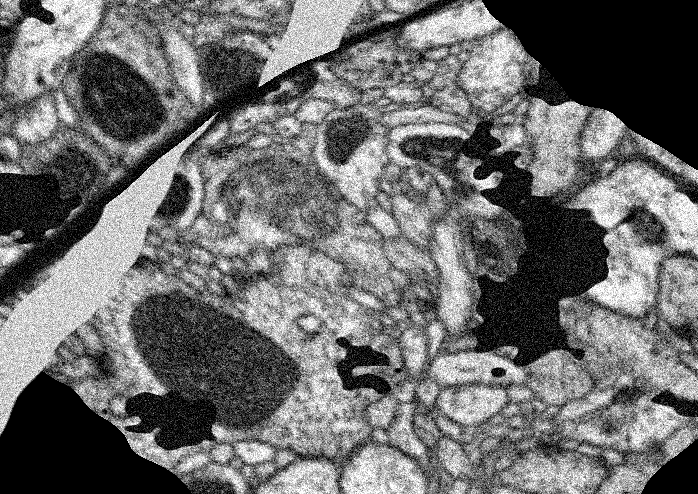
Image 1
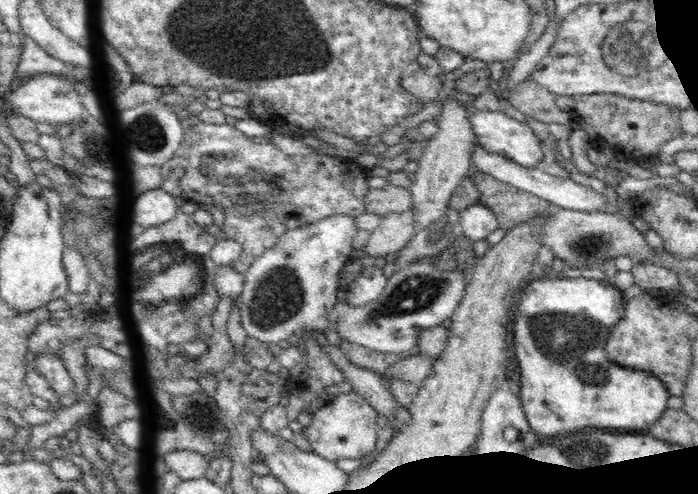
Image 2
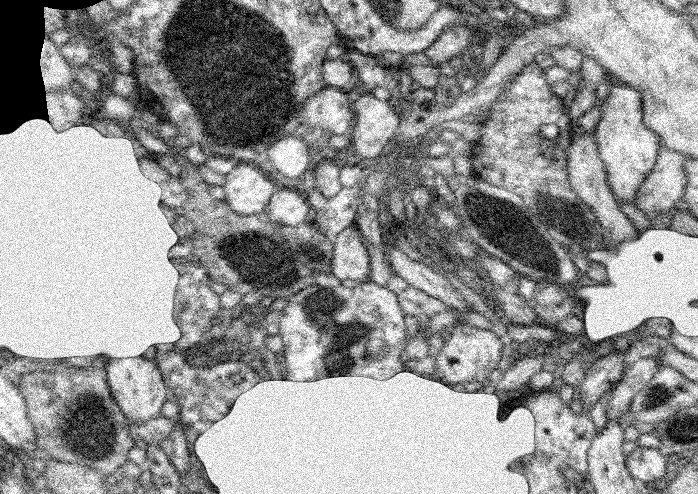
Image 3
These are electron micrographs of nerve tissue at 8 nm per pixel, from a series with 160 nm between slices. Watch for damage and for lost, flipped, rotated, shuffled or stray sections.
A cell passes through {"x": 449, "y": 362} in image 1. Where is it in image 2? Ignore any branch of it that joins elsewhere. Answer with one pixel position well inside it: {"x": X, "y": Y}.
{"x": 567, "y": 194}

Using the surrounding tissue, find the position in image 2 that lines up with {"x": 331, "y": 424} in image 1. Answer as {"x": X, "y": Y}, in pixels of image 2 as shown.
{"x": 369, "y": 27}

